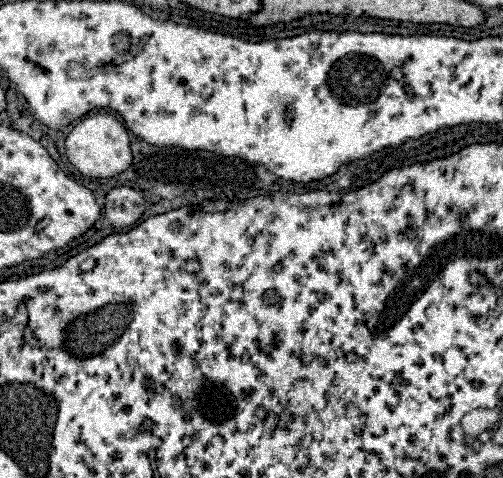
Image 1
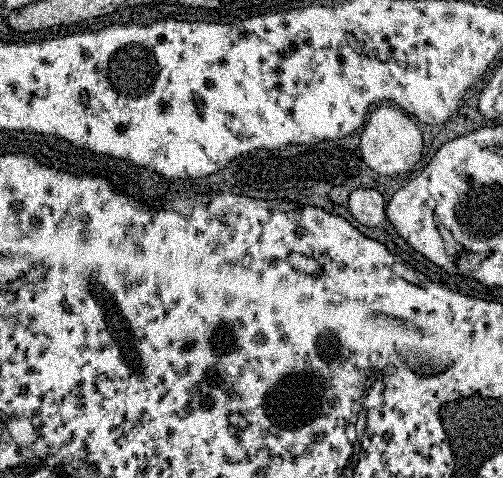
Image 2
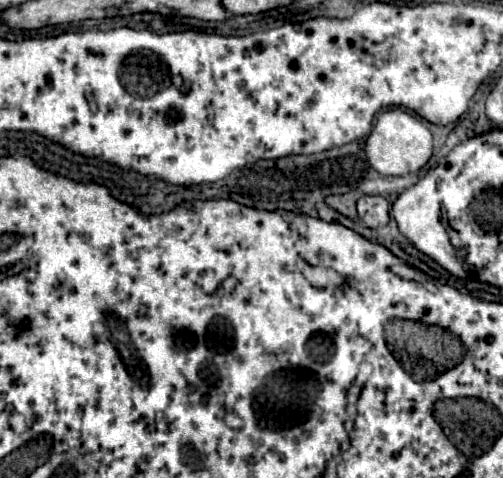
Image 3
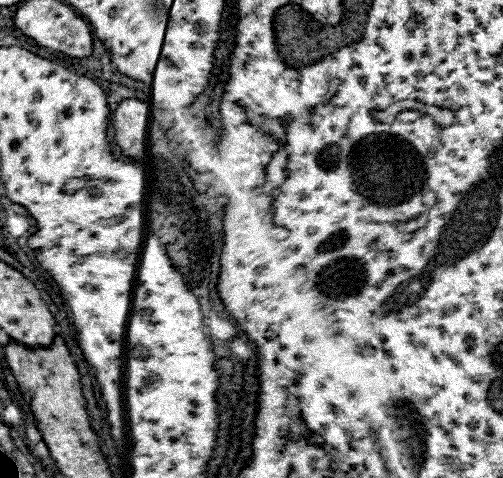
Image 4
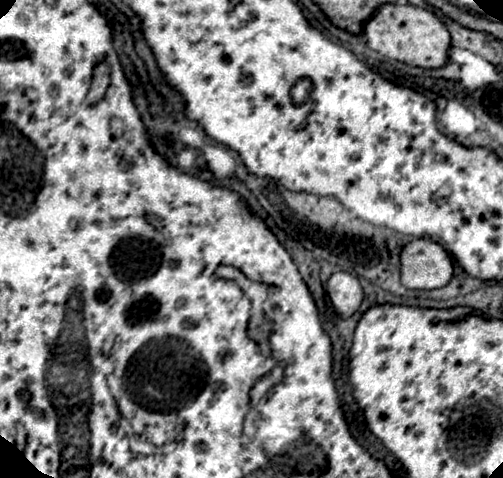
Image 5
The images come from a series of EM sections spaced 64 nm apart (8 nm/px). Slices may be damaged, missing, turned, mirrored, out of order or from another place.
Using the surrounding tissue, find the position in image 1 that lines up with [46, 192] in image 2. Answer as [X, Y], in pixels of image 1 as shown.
[453, 187]

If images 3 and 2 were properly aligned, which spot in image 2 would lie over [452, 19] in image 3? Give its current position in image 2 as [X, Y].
[444, 16]

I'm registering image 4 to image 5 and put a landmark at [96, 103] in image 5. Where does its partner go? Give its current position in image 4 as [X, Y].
[302, 430]

